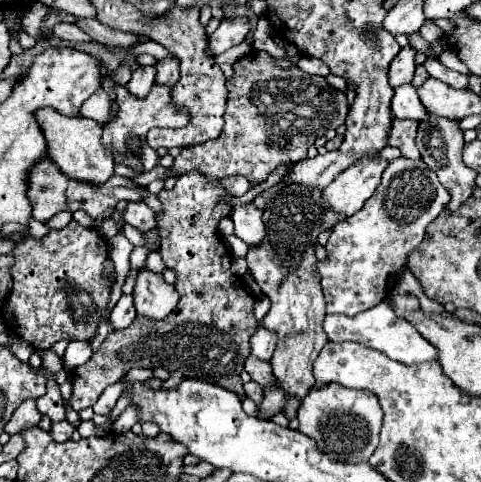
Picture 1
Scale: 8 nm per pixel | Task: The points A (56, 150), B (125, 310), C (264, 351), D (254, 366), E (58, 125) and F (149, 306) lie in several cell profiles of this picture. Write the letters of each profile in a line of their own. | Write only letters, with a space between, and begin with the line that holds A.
A E
B
C
D
F

